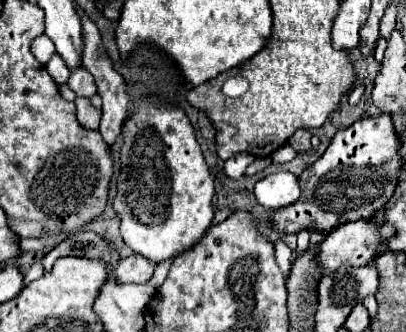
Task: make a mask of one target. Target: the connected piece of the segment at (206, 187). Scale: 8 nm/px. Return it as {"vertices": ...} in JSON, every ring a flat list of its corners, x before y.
{"vertices":[[143,95,137,101,135,113,129,115,121,127,121,139,121,167,117,177,117,195,113,201,113,209,121,219,121,235,135,253,161,263,189,249,209,227,213,219,213,177,185,111,169,101,161,101,157,95]]}

